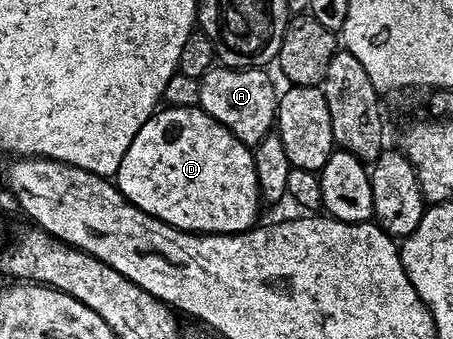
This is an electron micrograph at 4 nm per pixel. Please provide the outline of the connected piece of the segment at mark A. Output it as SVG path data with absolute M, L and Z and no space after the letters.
M213 66L203 77L198 80L200 86L199 107L204 109L210 118L214 118L232 132L236 140L240 140L247 146L254 146L262 142L262 138L273 131L276 123L276 101L278 99L278 88L272 85L272 80L267 76L264 68L225 68Z

